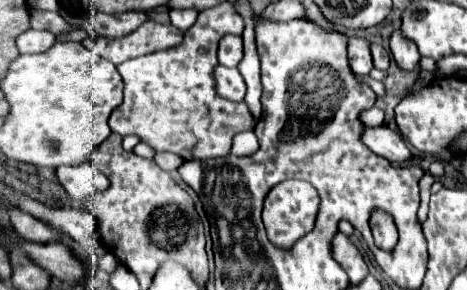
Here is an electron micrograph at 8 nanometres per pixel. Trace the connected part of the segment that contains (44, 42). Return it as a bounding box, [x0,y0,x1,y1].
[16,30,56,54]

